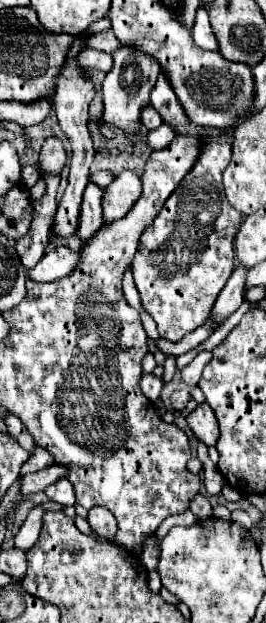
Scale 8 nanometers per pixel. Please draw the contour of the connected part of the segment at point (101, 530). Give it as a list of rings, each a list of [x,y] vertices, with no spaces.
[[[92,507],[88,511],[88,523],[94,529],[96,535],[104,537],[104,539],[114,539],[116,535],[116,519],[110,511],[106,511],[106,507]]]

